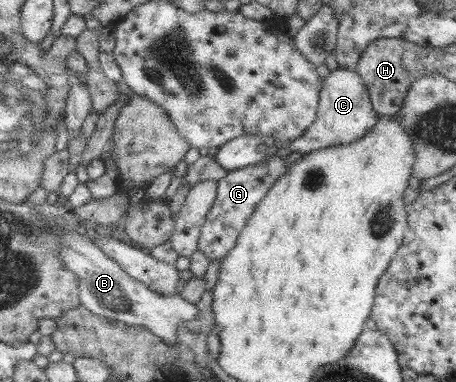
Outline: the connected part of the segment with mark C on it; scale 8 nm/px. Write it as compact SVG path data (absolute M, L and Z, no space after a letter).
M337 67L323 81L321 102L314 122L306 133L290 143L289 149L294 152L310 153L326 149L333 145L346 145L362 139L377 124L377 111L371 100L368 86L357 71Z

